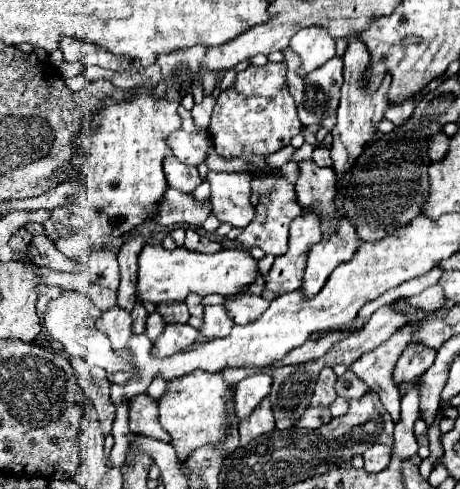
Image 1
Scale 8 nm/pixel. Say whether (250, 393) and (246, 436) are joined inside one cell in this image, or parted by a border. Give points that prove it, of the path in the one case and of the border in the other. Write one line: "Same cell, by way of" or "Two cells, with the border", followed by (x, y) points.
Two cells, with the border (239, 422), (242, 422), (244, 419), (247, 419), (250, 416), (250, 413), (252, 413), (252, 411), (262, 402), (262, 399), (268, 397)

